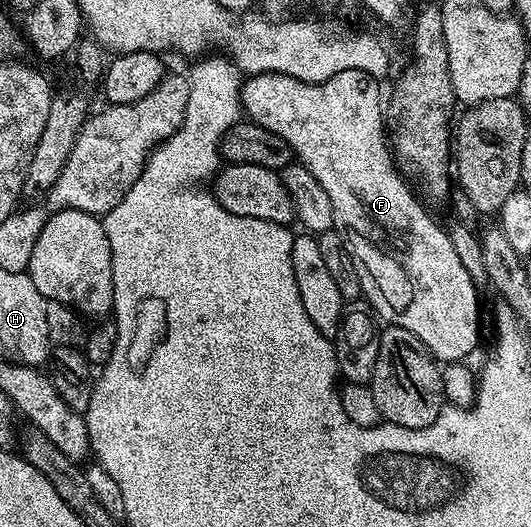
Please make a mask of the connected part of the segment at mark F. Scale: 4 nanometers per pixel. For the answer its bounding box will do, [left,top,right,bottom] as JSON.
[241,69,481,364]

